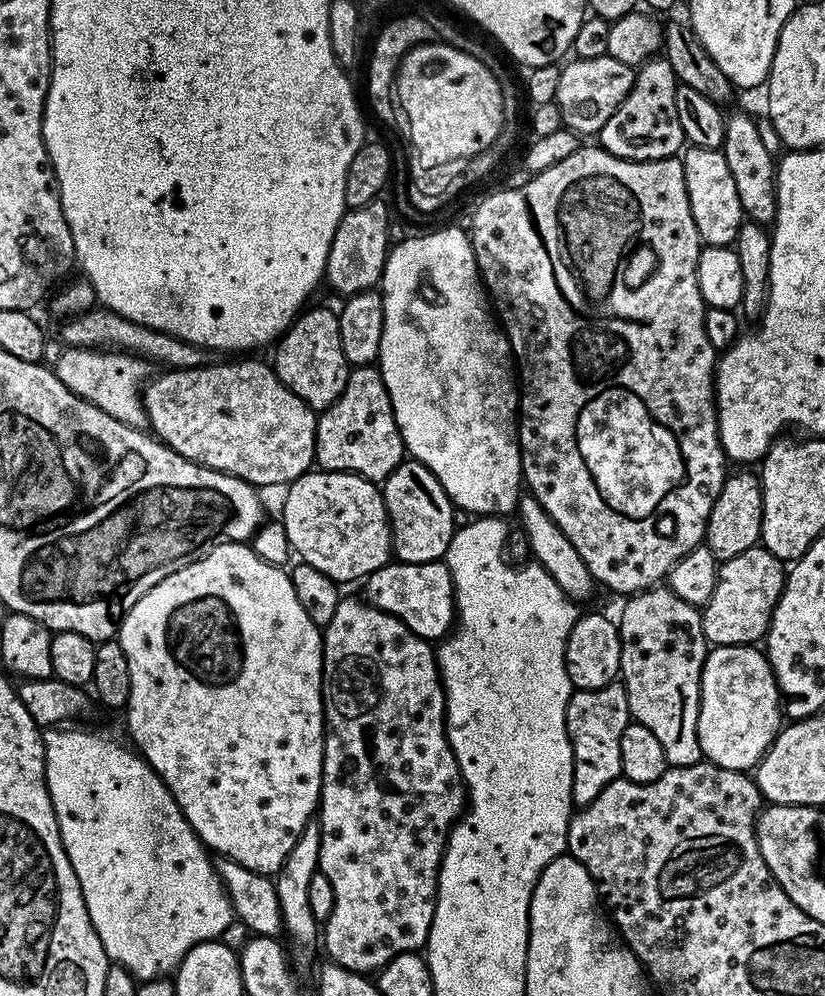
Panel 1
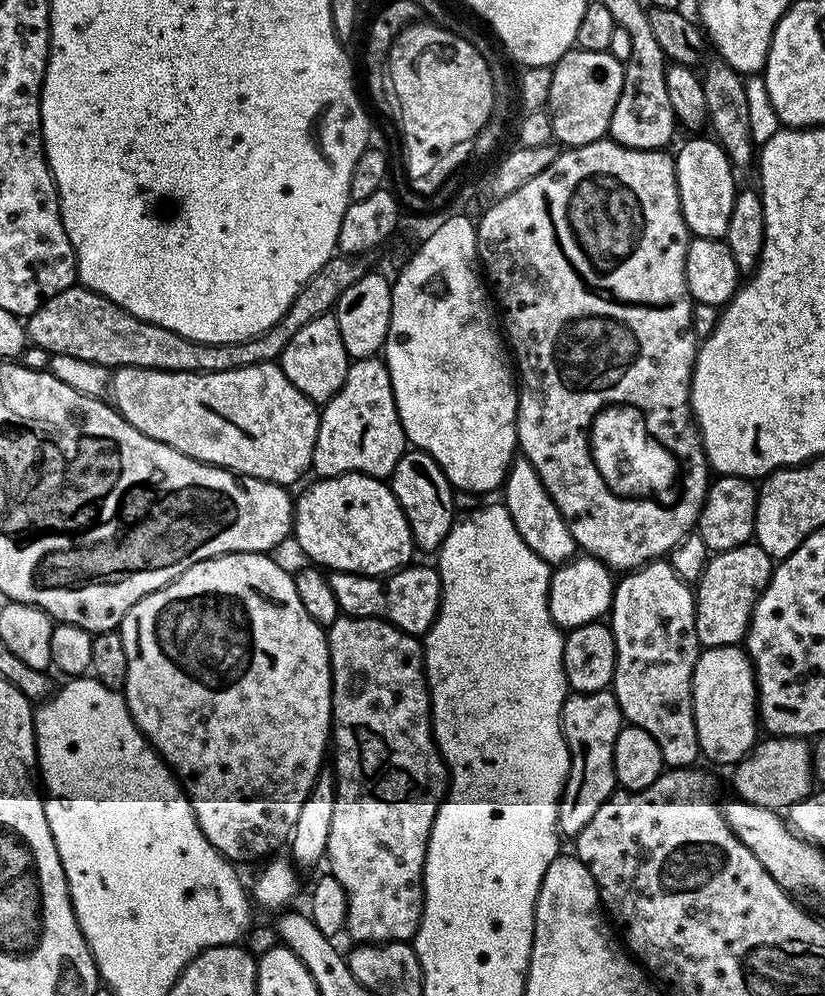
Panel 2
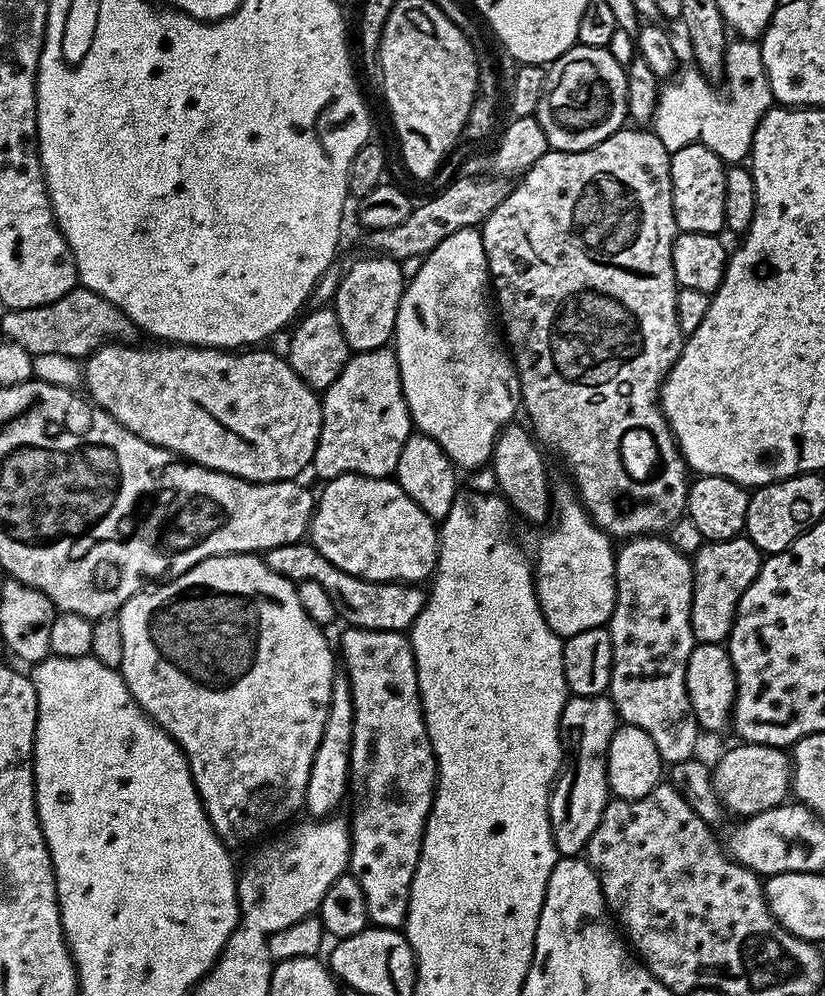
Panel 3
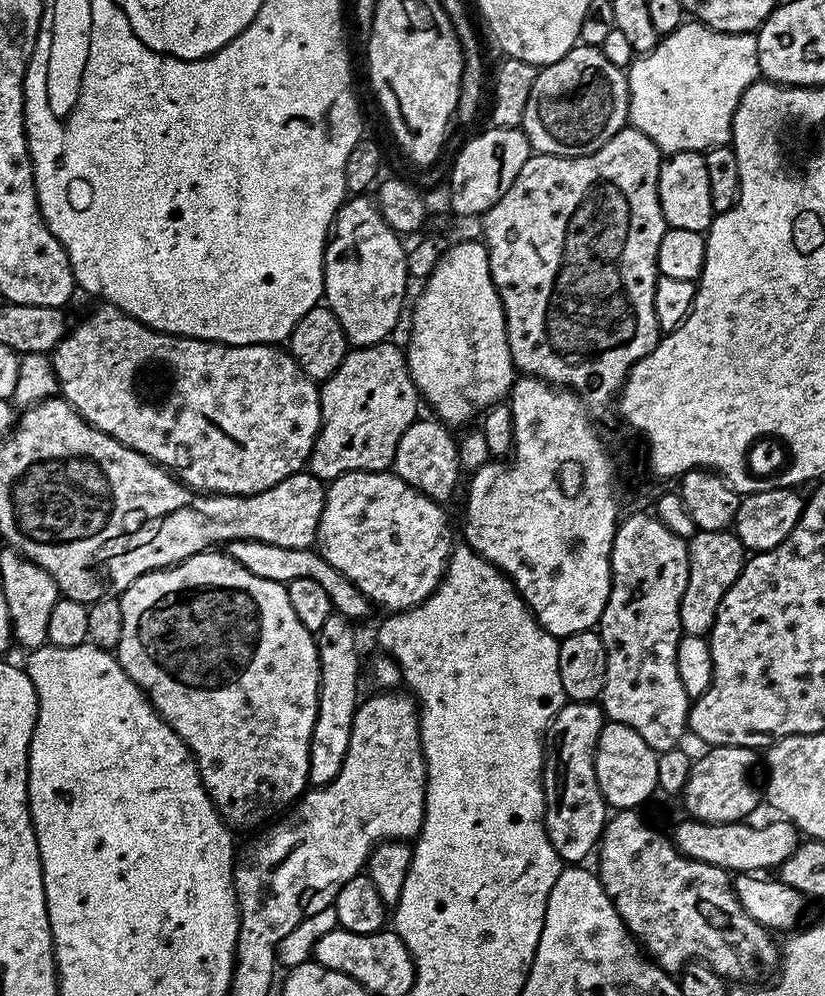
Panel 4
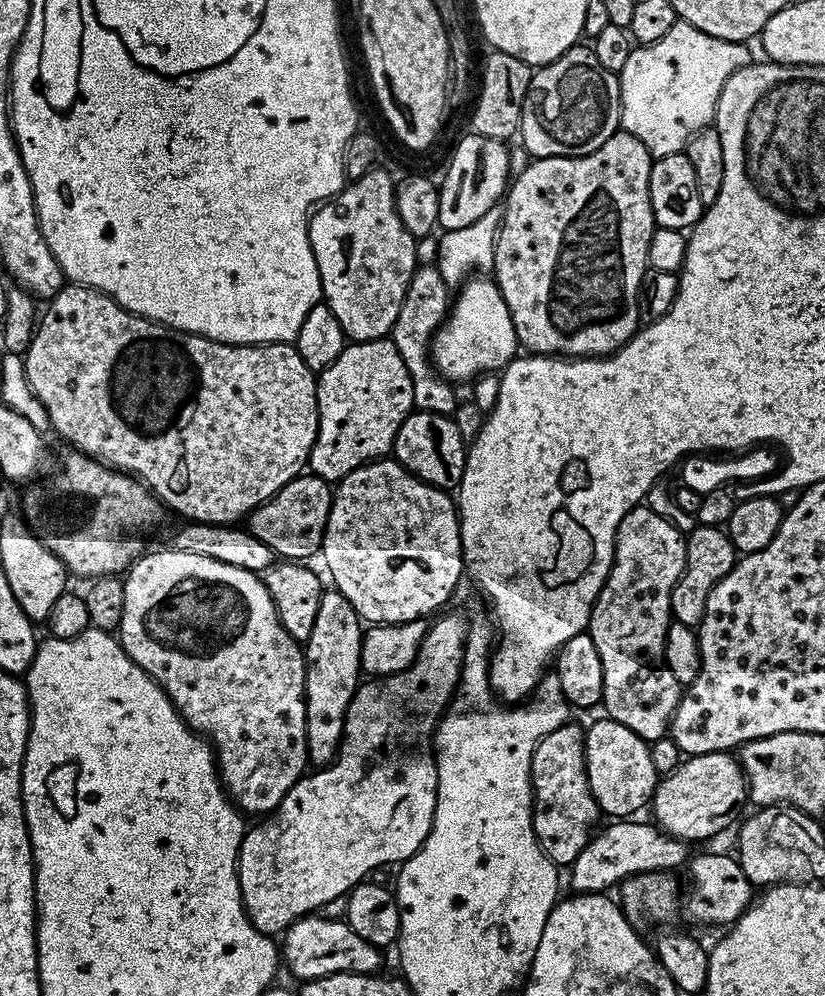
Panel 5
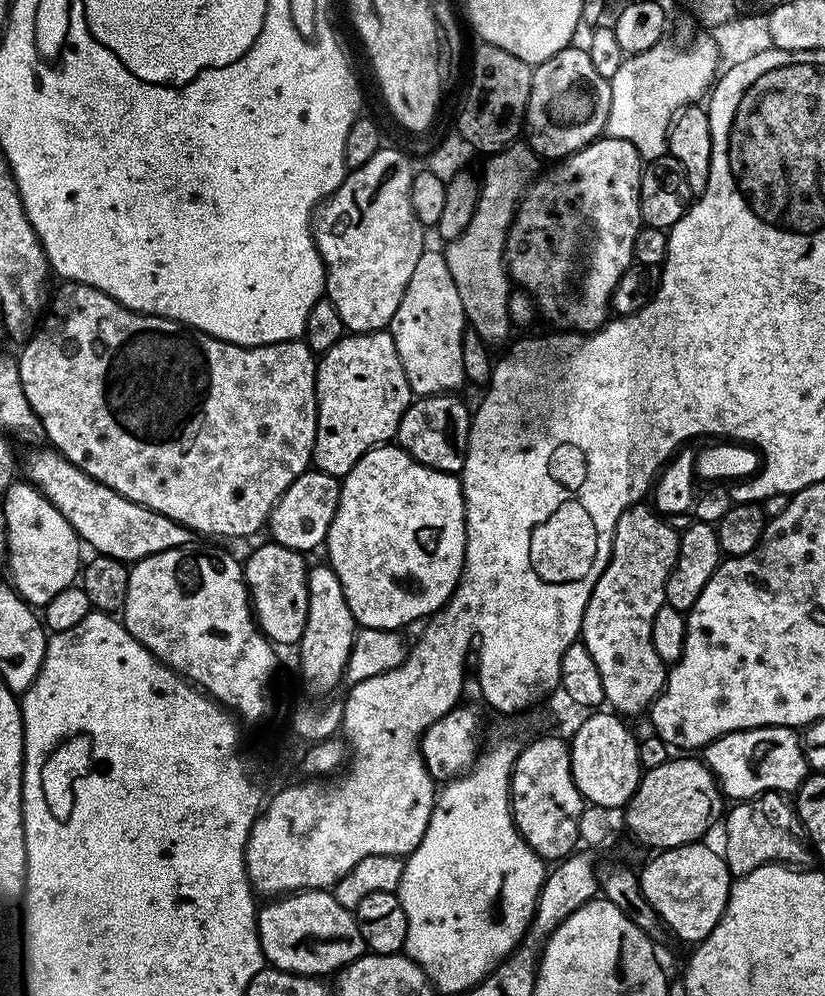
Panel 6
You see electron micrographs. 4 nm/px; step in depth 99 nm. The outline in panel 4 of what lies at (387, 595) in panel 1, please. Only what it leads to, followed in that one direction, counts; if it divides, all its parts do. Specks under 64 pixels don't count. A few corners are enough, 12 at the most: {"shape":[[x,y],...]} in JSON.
{"shape":[[231,540],[238,566],[287,586],[319,582],[335,615],[359,622],[368,601],[312,548]]}

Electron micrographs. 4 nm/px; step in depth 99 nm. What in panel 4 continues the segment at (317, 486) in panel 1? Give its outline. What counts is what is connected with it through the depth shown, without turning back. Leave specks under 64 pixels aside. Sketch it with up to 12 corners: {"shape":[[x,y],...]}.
{"shape":[[395,471],[327,485],[318,551],[373,605],[415,608],[454,547]]}

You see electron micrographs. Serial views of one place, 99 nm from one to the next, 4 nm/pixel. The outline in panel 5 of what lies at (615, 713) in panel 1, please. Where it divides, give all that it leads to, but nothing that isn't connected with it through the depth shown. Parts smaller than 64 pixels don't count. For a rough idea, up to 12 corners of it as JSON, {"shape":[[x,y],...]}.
{"shape":[[575,722],[540,737],[532,825],[570,866],[598,817]]}

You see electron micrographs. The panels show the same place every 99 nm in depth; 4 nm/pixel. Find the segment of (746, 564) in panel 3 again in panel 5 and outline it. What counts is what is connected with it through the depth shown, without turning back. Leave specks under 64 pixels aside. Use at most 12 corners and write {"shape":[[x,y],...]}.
{"shape":[[727,531],[687,533],[672,588],[675,623],[695,629],[738,553]]}

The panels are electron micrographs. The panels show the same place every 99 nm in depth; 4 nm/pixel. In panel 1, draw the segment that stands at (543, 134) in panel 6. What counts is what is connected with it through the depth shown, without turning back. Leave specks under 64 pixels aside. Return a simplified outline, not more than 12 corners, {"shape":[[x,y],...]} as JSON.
{"shape":[[613,56],[564,64],[563,127],[598,134],[636,81]]}

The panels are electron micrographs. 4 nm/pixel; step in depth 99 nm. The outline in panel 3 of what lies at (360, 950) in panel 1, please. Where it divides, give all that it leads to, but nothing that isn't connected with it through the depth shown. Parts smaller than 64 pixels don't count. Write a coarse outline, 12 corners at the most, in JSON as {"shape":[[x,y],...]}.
{"shape":[[343,629],[347,871],[403,929],[436,796],[412,641]]}

